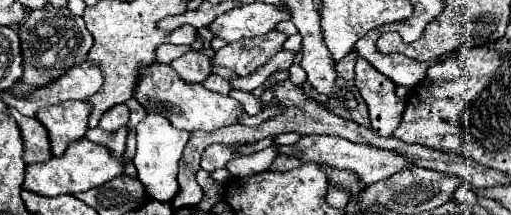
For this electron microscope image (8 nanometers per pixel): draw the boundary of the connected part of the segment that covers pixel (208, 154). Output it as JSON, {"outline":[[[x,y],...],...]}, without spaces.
{"outline":[[[212,144],[202,152],[202,168],[214,172],[218,168],[226,168],[232,158],[240,156],[240,146],[244,144]]]}

